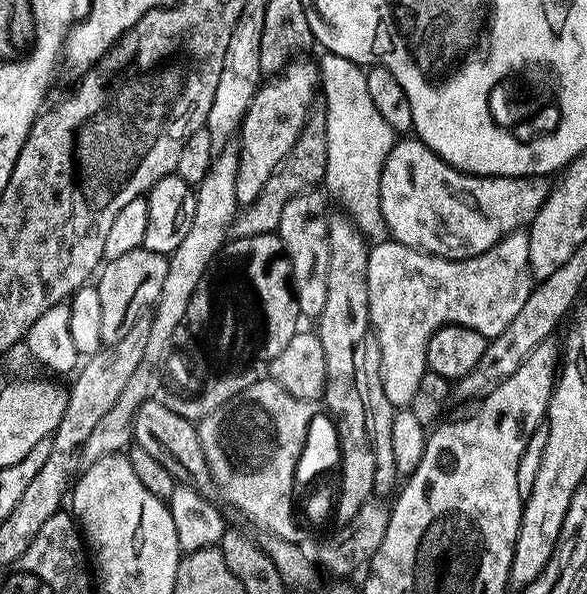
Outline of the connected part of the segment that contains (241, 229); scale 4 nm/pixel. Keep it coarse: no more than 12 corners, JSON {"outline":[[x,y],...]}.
{"outline":[[326,108],[310,109],[296,145],[260,197],[234,216],[238,239],[277,232],[284,205],[328,169]]}

